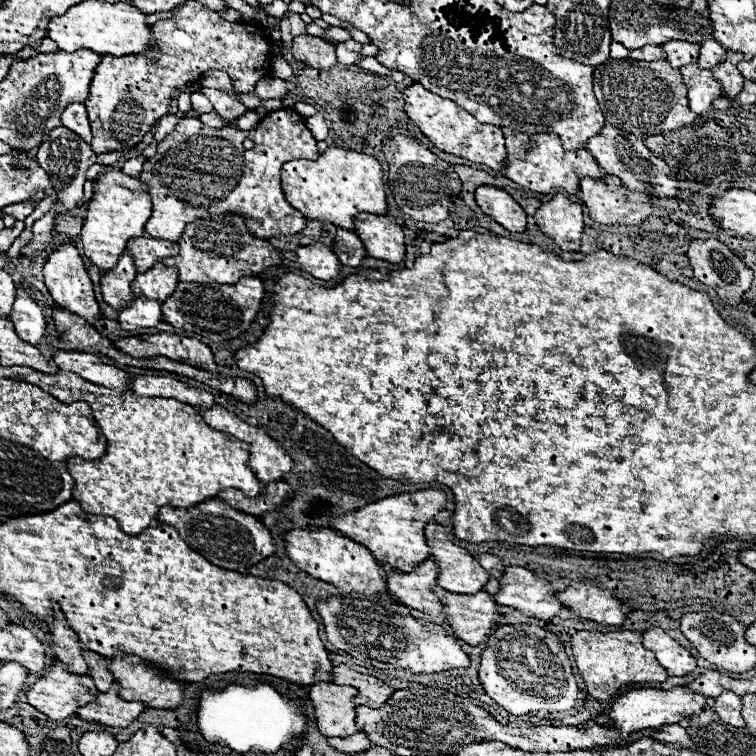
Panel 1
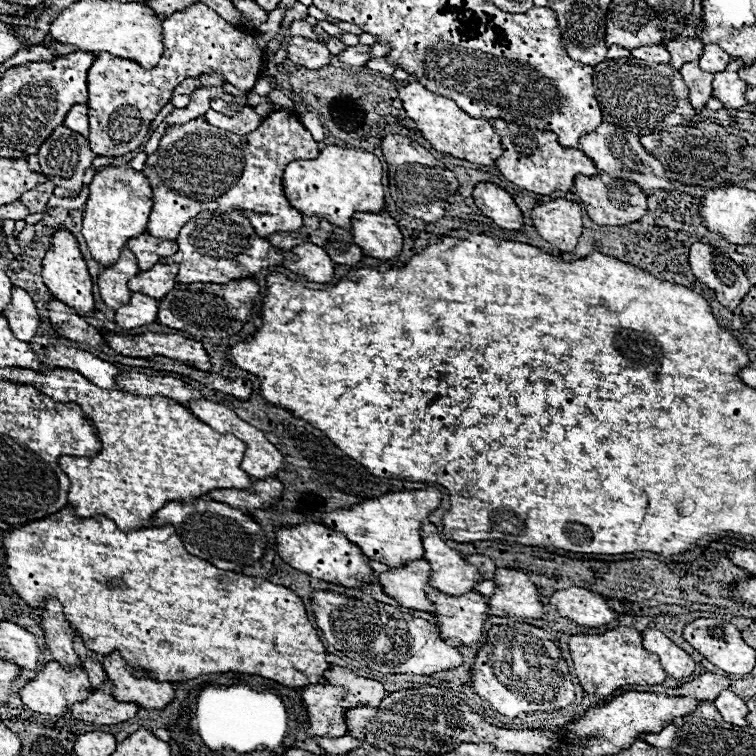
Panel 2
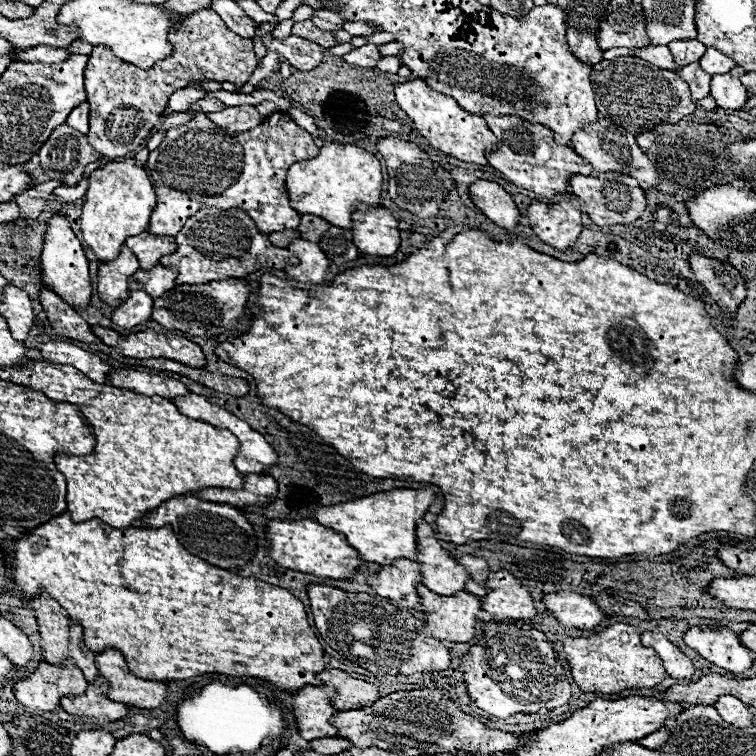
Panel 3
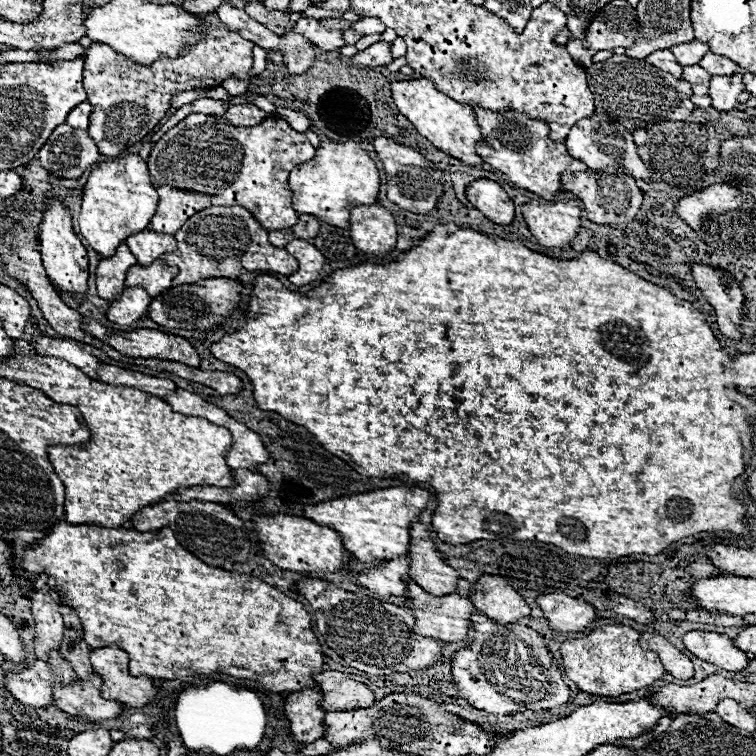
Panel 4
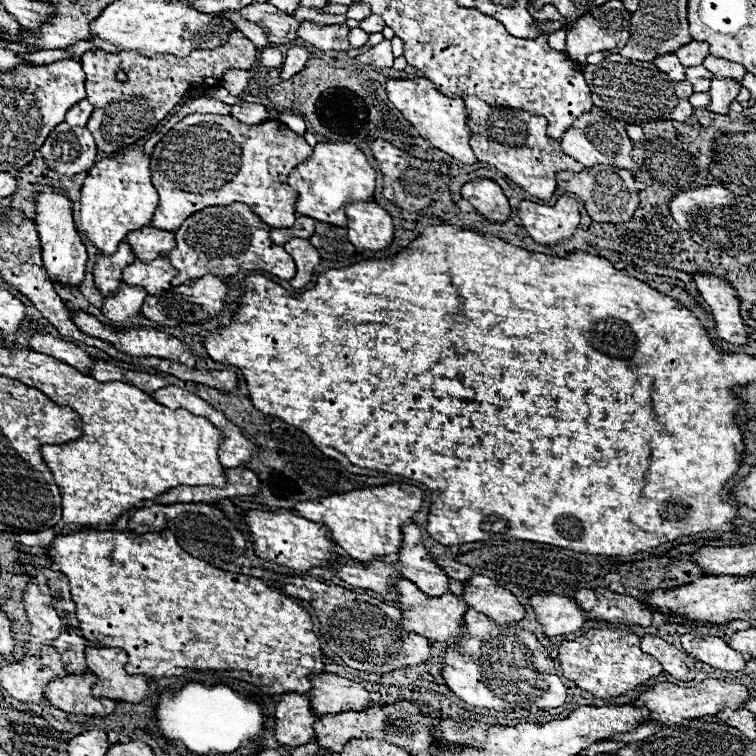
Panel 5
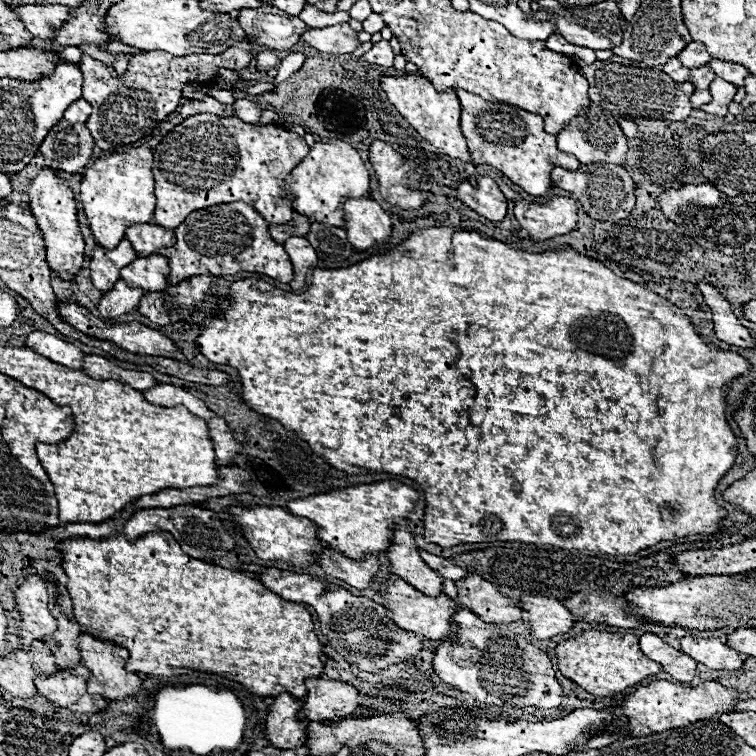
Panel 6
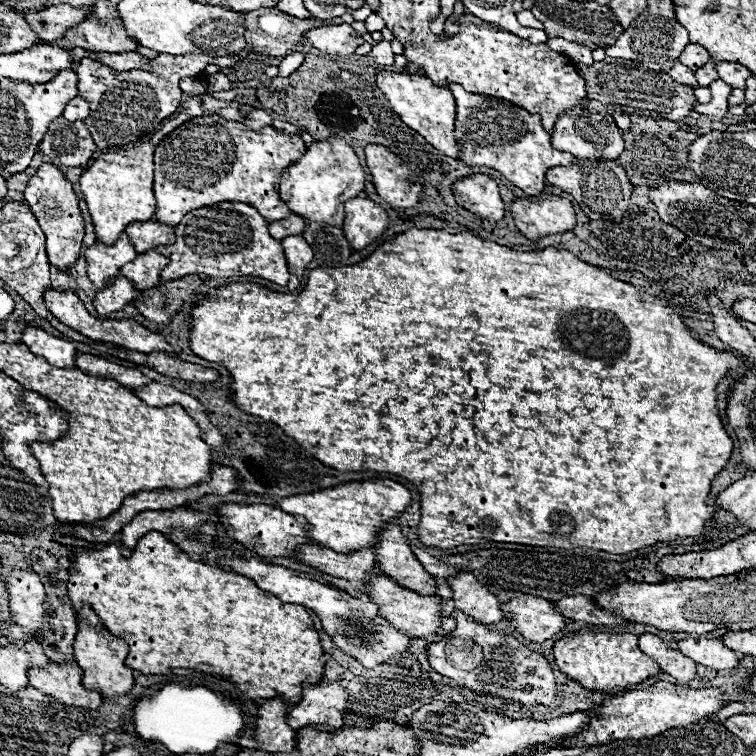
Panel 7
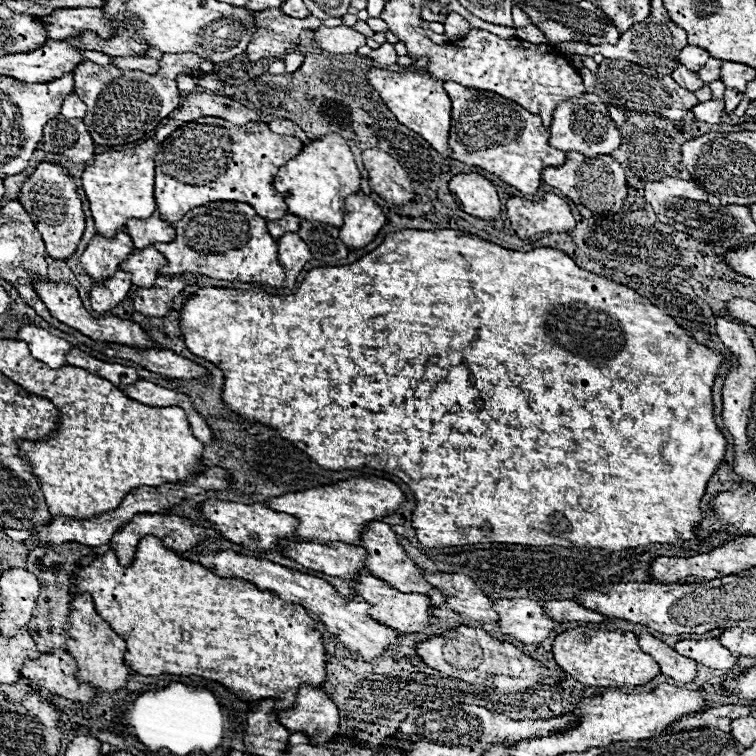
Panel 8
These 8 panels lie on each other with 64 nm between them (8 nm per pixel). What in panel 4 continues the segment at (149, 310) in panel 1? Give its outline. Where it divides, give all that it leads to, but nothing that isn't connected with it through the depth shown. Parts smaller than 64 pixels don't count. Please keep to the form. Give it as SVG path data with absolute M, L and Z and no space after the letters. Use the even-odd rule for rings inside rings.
M126 288L120 296L120 300L112 302L108 308L108 320L120 324L120 326L130 326L132 322L144 318L148 314L148 304L150 296L144 292L144 288Z

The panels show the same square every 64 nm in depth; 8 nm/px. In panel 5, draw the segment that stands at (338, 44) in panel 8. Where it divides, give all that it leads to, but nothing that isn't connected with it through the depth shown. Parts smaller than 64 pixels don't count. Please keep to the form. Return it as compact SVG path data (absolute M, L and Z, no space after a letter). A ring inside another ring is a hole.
M302 22L298 28L298 38L316 46L322 52L328 50L348 50L348 26L332 24L332 26L318 26L314 22Z

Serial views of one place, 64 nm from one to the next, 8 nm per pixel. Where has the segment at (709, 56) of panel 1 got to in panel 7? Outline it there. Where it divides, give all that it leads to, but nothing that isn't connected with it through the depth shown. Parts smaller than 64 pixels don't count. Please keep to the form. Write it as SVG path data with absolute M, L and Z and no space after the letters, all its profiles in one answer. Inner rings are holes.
M716 62L716 72L718 72L720 80L730 84L732 88L744 88L748 76L752 76L752 72L748 68L744 68L742 64L736 64L736 62Z

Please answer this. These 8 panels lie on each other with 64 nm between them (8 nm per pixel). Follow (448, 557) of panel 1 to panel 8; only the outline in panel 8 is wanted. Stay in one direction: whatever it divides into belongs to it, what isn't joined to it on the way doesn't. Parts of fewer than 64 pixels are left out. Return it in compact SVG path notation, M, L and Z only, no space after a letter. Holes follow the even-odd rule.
M374 522L368 524L366 532L364 532L364 542L362 546L368 550L368 558L366 558L366 568L370 570L370 574L374 574L376 578L386 580L392 588L400 590L400 592L418 592L418 594L428 594L432 590L432 586L424 580L422 570L412 562L412 558L408 556L408 552L404 552L404 548L398 544L398 536L392 530L390 524L384 522Z

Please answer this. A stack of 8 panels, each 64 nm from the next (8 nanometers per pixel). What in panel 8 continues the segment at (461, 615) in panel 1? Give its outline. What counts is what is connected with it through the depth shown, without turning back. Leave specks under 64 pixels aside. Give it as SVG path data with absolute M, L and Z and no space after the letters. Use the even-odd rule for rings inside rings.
M364 570L358 578L354 578L352 584L354 584L354 588L356 588L356 594L362 596L366 602L372 604L370 616L372 616L374 620L382 622L384 626L394 628L394 630L404 632L404 634L410 634L410 632L422 634L422 632L426 632L426 630L432 626L432 622L430 622L430 618L432 618L430 610L432 610L434 606L430 604L428 596L424 596L424 594L406 594L406 592L398 592L396 588L392 588L392 586L386 584L384 580L380 580L380 578L368 574L366 570Z

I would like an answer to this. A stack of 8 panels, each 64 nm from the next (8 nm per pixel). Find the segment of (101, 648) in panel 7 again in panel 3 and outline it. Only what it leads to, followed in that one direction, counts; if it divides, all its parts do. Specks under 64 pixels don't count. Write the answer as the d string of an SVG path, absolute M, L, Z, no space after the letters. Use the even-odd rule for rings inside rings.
M104 650L96 654L96 666L108 680L108 698L138 708L158 708L166 700L168 686L164 682L134 676L120 650Z

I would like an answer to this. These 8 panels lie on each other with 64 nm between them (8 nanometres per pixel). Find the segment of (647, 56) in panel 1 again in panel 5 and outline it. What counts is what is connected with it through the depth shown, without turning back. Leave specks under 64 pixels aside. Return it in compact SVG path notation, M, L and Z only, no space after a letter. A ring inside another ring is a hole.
M664 54L664 56L658 56L656 60L652 60L652 64L656 64L662 72L670 74L674 80L682 80L684 78L684 72L686 68L676 60L674 54Z

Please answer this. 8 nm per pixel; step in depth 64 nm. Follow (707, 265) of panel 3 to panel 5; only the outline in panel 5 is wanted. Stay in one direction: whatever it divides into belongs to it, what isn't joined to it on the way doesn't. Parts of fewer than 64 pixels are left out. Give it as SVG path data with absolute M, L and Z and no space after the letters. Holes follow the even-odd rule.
M706 272L694 274L694 282L696 282L702 298L712 308L718 336L722 340L738 344L738 346L746 344L746 326L742 324L740 300L736 296L734 286L728 280L706 274Z

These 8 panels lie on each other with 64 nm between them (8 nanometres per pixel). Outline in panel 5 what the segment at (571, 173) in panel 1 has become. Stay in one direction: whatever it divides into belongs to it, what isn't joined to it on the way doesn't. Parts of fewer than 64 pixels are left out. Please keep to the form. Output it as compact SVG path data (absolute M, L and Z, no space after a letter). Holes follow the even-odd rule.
M464 96L468 108L468 126L472 130L470 146L480 162L496 166L504 172L512 182L530 192L540 200L550 200L556 190L556 172L570 170L582 172L584 164L566 156L560 148L558 140L552 140L546 134L546 120L540 116L532 116L524 110L504 108L504 106L488 106L474 96Z

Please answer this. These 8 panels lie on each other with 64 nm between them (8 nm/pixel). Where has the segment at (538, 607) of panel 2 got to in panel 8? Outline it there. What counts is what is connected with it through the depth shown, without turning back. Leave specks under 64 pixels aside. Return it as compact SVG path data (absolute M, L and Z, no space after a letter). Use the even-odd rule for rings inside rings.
M424 574L426 580L448 596L448 604L454 612L462 614L466 620L472 622L496 622L498 612L492 608L492 598L488 598L470 576L464 574Z

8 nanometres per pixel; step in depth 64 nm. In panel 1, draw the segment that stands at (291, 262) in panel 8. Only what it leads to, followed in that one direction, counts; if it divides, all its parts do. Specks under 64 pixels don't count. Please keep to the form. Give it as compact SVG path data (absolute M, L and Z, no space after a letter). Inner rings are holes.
M322 244L302 246L296 250L296 254L298 254L296 268L304 270L320 280L336 280L338 278L342 264L328 246L322 246Z

